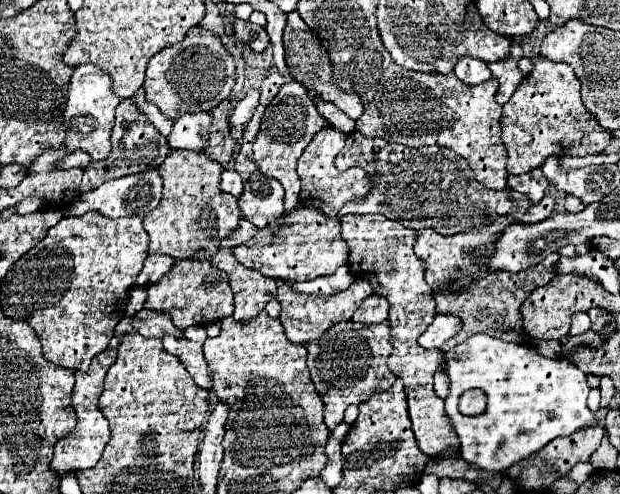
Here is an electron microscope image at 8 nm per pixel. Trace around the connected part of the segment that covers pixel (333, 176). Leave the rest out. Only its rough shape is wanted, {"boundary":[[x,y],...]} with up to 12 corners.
{"boundary":[[326,125],[298,159],[300,205],[338,217],[370,181],[338,171],[346,135]]}

